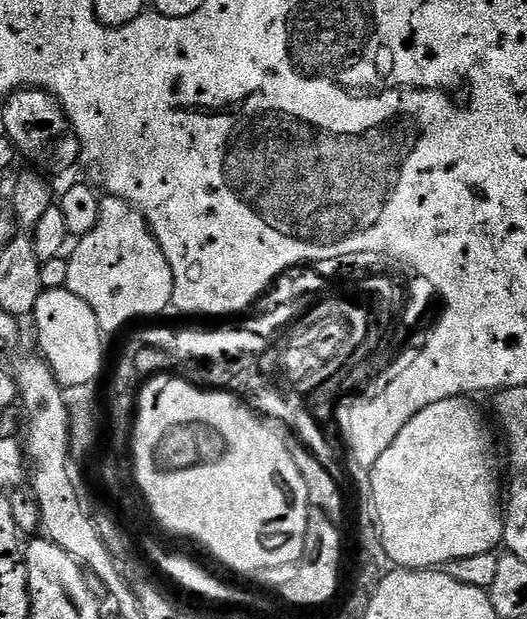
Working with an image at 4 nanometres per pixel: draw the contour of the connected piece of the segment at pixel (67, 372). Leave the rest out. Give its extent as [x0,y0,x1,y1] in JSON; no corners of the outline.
[31,290,105,388]

